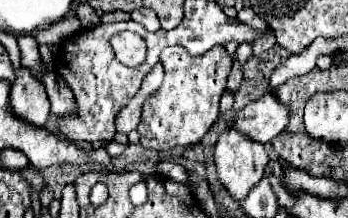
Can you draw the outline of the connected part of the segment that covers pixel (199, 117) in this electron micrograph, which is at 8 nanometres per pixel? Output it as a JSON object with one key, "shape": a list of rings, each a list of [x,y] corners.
{"shape":[[[223,45],[213,47],[199,57],[189,55],[189,51],[183,51],[183,47],[167,47],[161,53],[161,63],[165,67],[163,85],[143,103],[141,123],[137,125],[137,131],[141,133],[143,147],[167,151],[175,145],[191,145],[201,141],[209,127],[217,121],[219,99],[225,91],[233,59]]]}

